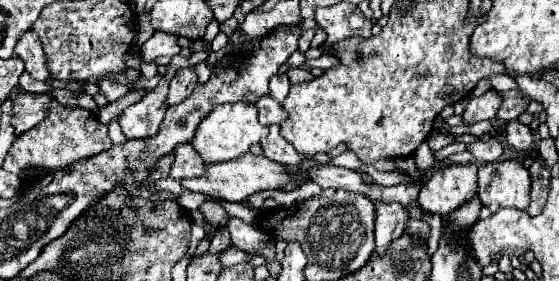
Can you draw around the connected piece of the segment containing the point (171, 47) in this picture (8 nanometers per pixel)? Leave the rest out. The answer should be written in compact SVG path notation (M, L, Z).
M154 32L154 36L150 40L146 40L142 44L142 54L146 62L152 62L154 58L172 58L176 54L180 54L180 44L178 44L178 36L174 34L166 34L166 32Z

